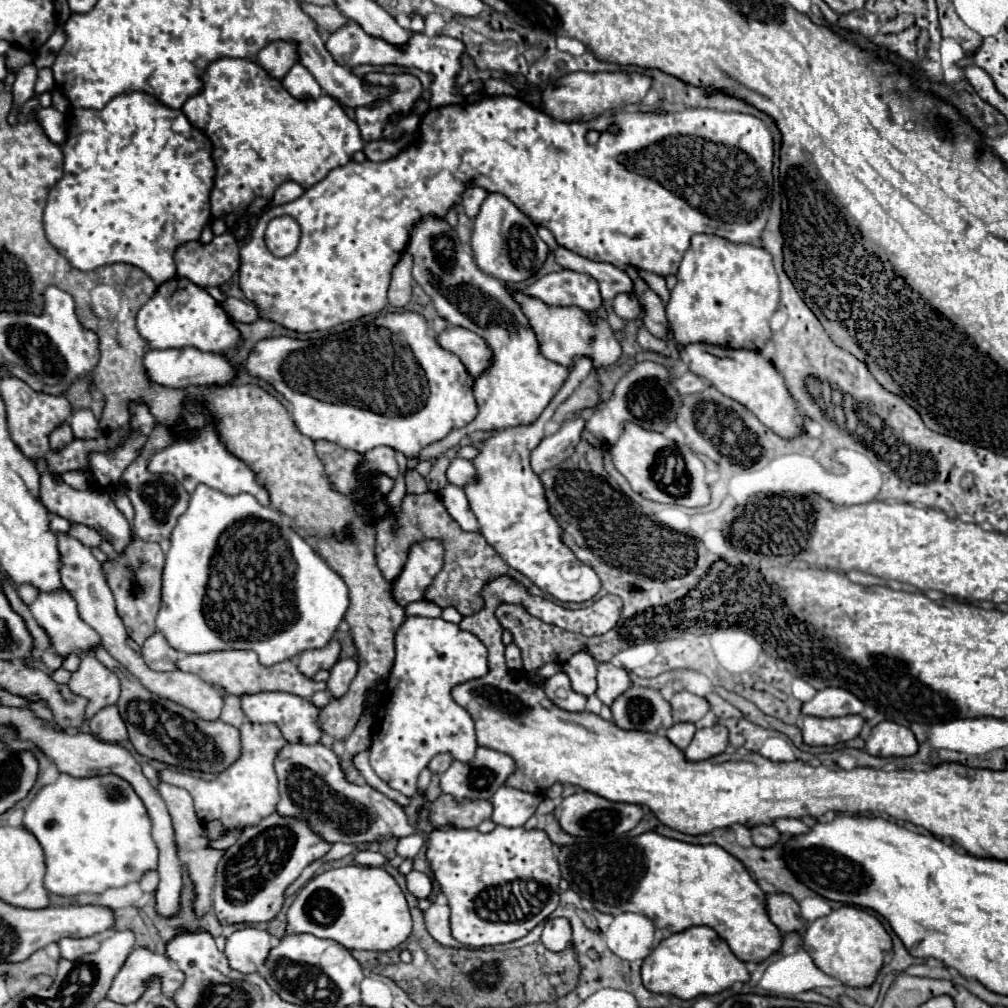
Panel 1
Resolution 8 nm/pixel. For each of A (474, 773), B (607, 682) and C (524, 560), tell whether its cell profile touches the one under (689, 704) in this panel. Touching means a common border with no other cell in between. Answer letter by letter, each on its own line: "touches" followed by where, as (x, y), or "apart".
A: apart
B: apart
C: apart

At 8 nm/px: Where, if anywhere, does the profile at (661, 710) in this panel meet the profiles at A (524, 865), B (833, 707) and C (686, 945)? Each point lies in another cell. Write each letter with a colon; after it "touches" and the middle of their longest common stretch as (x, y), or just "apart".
A: apart
B: apart
C: apart

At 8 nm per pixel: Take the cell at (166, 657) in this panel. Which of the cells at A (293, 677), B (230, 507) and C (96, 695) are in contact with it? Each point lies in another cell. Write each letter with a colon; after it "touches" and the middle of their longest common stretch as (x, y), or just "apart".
A: touches (177, 660)
B: touches (169, 643)
C: apart

